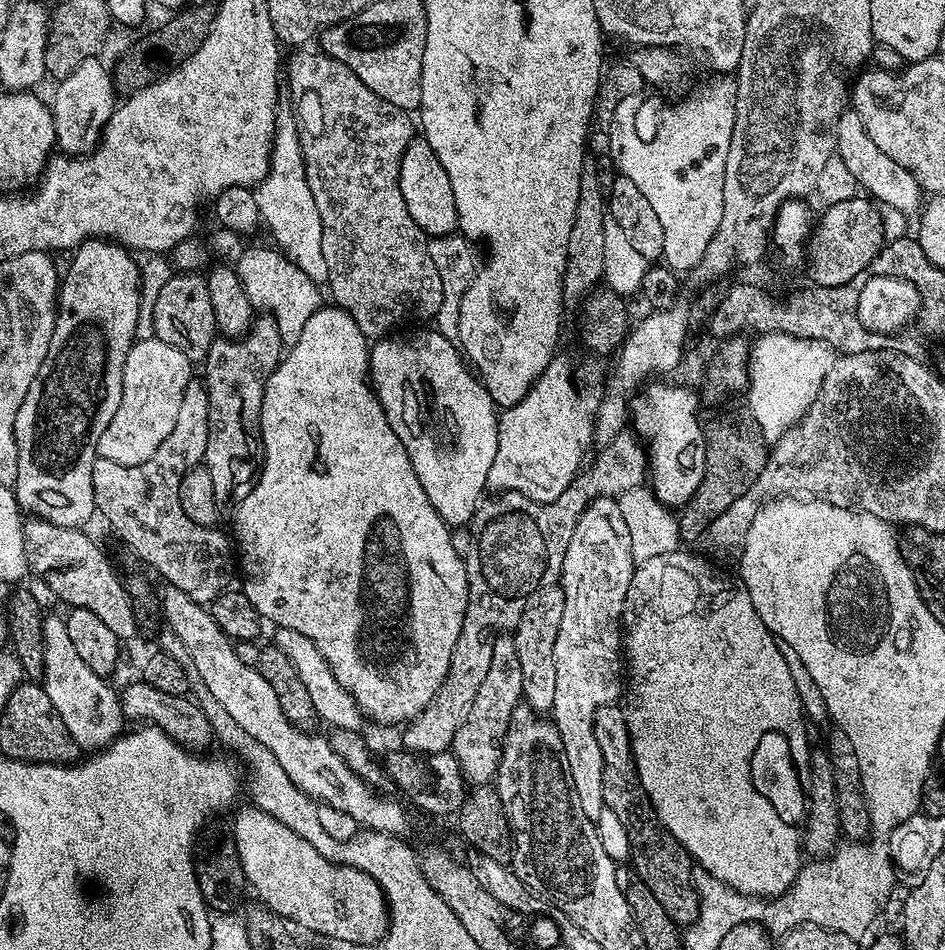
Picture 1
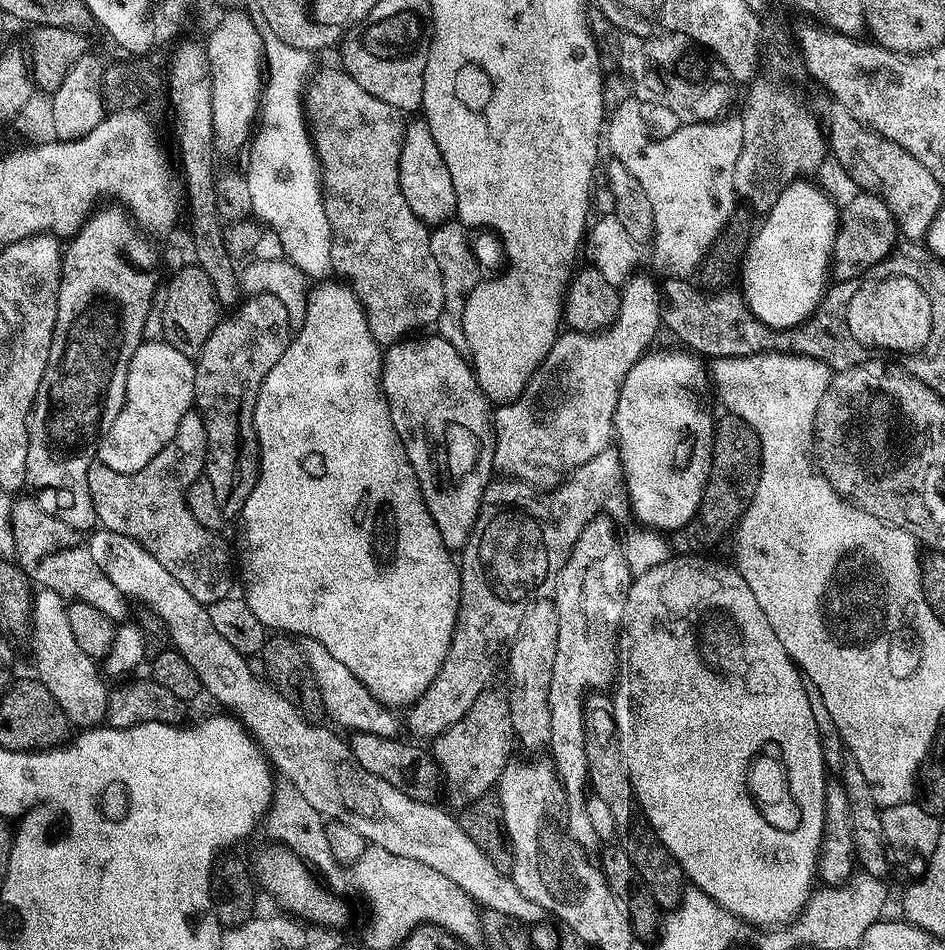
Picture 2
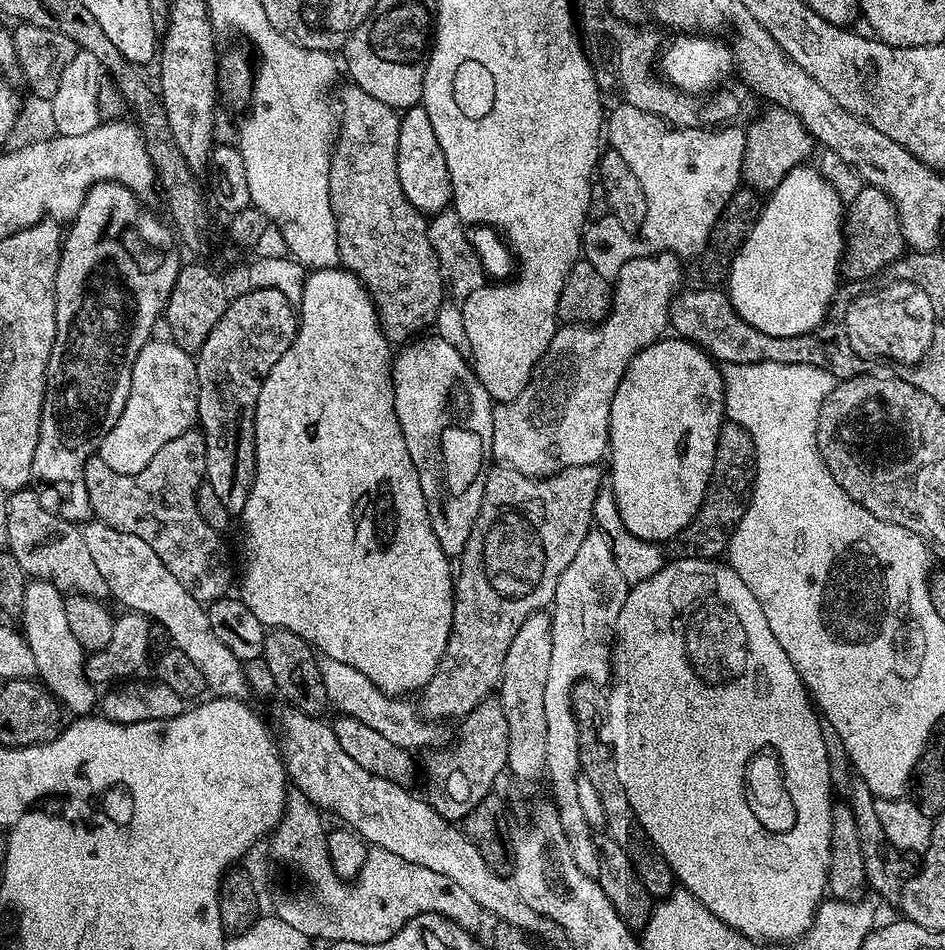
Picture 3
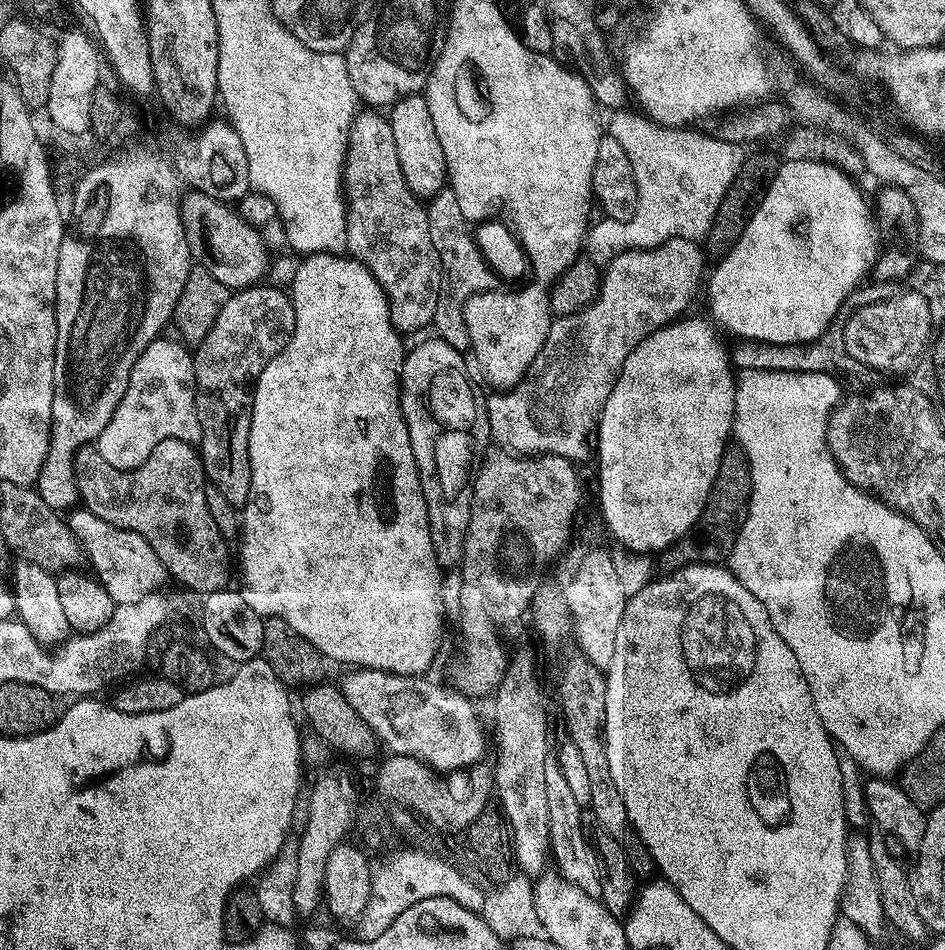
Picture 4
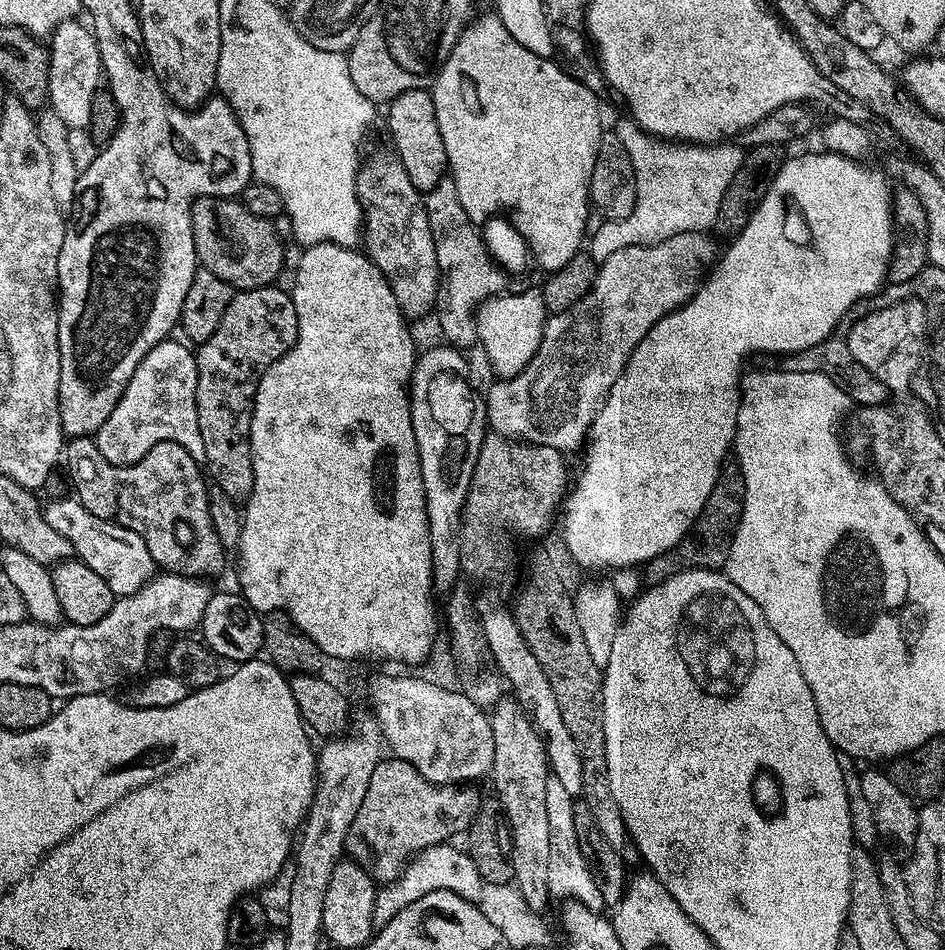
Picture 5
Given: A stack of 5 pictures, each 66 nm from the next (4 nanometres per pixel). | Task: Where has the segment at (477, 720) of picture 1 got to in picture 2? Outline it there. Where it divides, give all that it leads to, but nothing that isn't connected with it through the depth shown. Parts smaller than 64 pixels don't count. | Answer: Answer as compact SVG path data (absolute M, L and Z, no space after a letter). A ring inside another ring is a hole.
M485 690L474 698L474 706L454 726L431 741L430 751L440 768L446 788L452 791L456 806L474 802L479 796L487 796L500 783L502 770L513 759L514 733L510 722L510 702L507 695L500 696L493 690Z

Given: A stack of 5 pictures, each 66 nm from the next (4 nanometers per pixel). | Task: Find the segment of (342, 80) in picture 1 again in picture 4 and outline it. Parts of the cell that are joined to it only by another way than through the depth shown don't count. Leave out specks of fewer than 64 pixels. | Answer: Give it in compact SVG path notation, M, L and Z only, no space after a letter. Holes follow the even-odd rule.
M364 110L357 115L352 121L352 129L348 131L348 153L344 155L344 170L342 173L342 195L346 205L346 215L348 217L348 246L347 251L352 259L356 260L362 266L366 266L366 270L370 270L370 274L382 286L382 290L388 299L388 309L390 310L390 318L392 324L396 327L396 331L401 334L407 332L416 332L419 328L429 327L432 324L434 314L438 310L438 298L440 297L440 289L442 287L442 269L440 266L440 255L434 250L434 242L430 242L430 222L428 221L428 209L422 203L421 197L415 196L410 190L410 186L406 186L406 178L402 178L402 166L398 162L398 149L394 146L394 130L390 130L390 122L387 115L381 114L376 110Z

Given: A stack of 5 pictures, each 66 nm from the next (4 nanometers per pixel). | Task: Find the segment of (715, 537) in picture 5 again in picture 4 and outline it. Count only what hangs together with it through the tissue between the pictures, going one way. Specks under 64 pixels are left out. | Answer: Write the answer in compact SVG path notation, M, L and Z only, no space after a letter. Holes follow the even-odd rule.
M732 433L730 443L724 450L716 481L710 490L708 501L698 522L684 537L659 553L658 568L661 573L676 572L691 564L723 565L731 561L734 542L740 534L740 523L749 513L749 498L751 492L757 487L755 468L756 462L753 456L749 455L746 440L739 436L739 433Z

